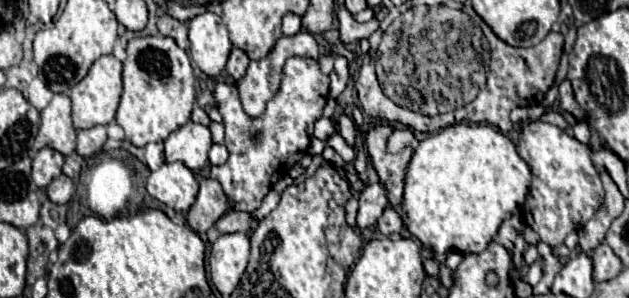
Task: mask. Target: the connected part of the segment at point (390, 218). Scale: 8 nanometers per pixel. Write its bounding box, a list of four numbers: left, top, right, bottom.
[378,207,404,236]

